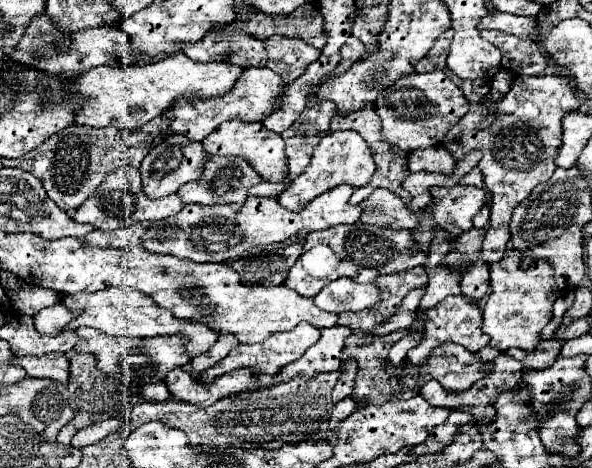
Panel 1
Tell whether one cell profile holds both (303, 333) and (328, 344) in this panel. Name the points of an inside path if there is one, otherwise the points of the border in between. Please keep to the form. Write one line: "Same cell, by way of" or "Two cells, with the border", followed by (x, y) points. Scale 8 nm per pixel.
Two cells, with the border (271, 379), (276, 377), (286, 364), (298, 360), (314, 344), (318, 343), (320, 329)

